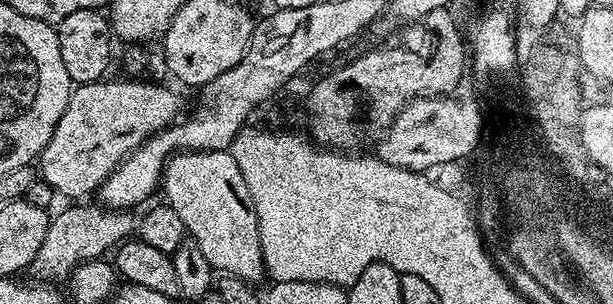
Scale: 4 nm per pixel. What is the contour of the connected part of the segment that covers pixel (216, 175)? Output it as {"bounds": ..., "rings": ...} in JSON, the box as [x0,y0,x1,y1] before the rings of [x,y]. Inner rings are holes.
{"bounds":[163,151,265,282],"rings":[[[231,151],[175,153],[164,168],[163,192],[163,199],[182,218],[185,233],[198,242],[214,270],[221,268],[229,277],[249,282],[265,279],[258,214]]]}

